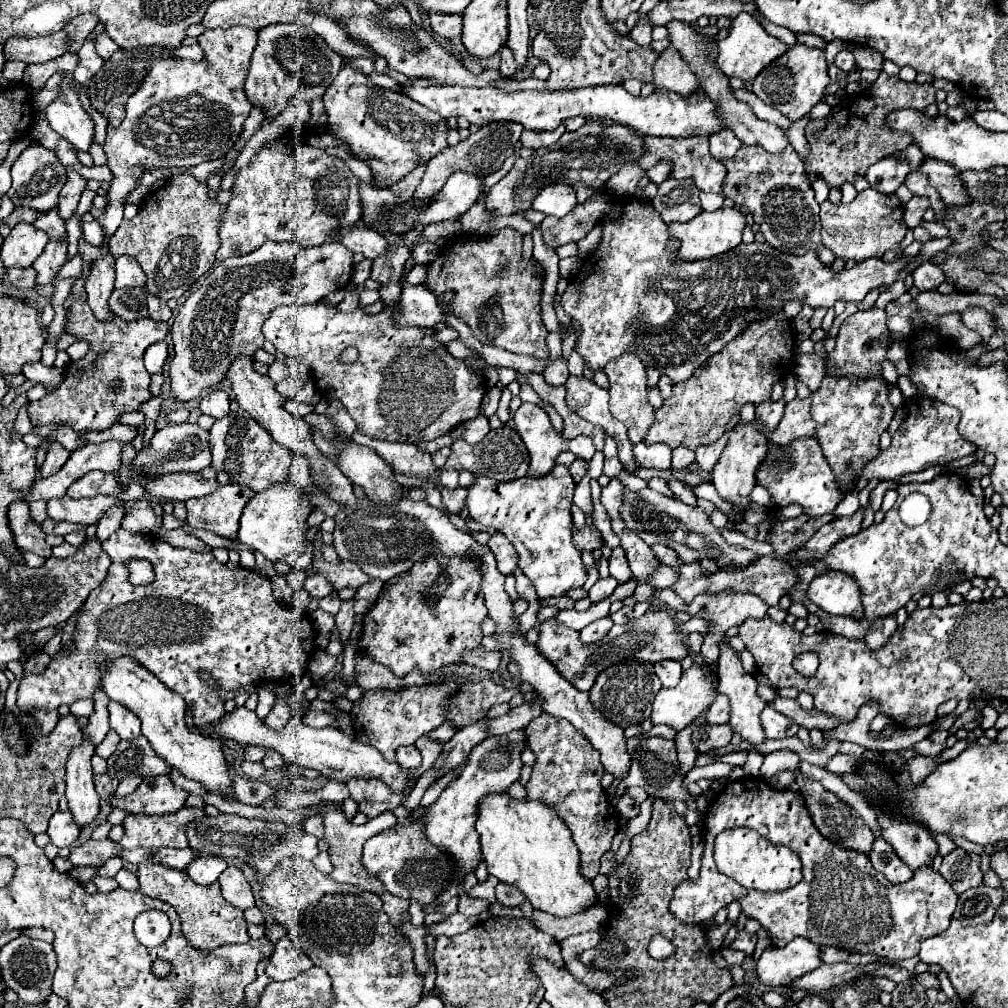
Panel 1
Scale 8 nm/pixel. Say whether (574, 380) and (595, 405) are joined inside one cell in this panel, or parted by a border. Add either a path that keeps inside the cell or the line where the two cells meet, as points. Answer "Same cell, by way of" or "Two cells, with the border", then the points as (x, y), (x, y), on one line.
Same cell, by way of (596, 392)

